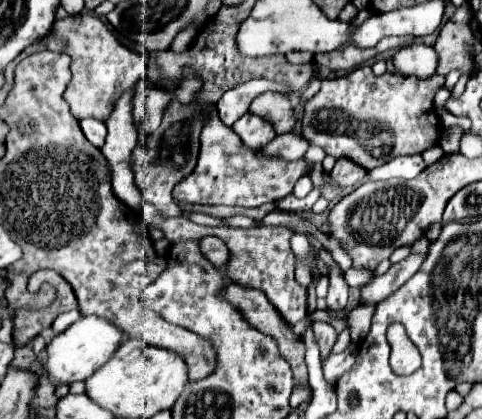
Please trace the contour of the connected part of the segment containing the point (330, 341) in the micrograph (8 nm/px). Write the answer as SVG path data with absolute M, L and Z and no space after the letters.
M322 324L322 326L312 326L312 332L314 332L314 338L316 338L316 344L320 348L320 356L322 360L326 360L332 352L332 346L336 342L336 328L330 326L330 324Z

